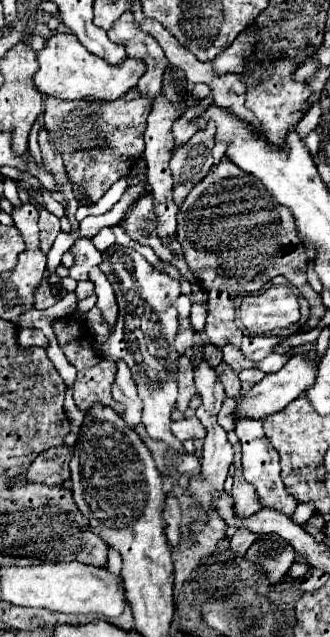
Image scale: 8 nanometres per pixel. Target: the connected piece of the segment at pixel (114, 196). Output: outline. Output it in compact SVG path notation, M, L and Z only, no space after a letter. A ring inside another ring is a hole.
M128 173L113 184L113 186L111 186L111 188L109 188L109 190L93 205L79 206L75 214L76 221L81 222L84 217L102 215L111 210L120 200L127 188L127 177Z

